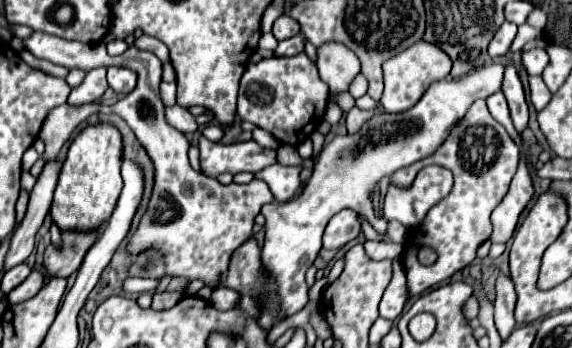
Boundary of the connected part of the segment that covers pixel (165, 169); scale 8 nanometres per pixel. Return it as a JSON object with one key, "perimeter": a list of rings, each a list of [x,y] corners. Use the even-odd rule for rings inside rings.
{"perimeter":[[[33,32],[29,38],[23,40],[23,46],[37,58],[61,64],[69,70],[91,70],[97,66],[115,64],[131,68],[139,74],[137,86],[129,100],[121,100],[111,108],[103,108],[103,112],[115,112],[129,124],[141,146],[147,150],[155,168],[153,192],[147,210],[129,240],[127,254],[135,258],[145,250],[161,252],[167,276],[183,276],[187,280],[199,278],[211,290],[215,290],[229,272],[231,256],[253,236],[255,216],[261,212],[261,206],[273,202],[273,194],[265,186],[265,182],[253,180],[249,184],[233,182],[229,186],[221,186],[215,178],[203,176],[201,172],[191,168],[187,158],[187,150],[191,146],[189,140],[183,132],[175,130],[165,120],[165,106],[159,96],[161,62],[153,52],[137,50],[135,46],[131,46],[125,54],[111,58],[105,50],[105,42],[97,42],[97,46],[93,46],[49,36],[45,32]]]}

